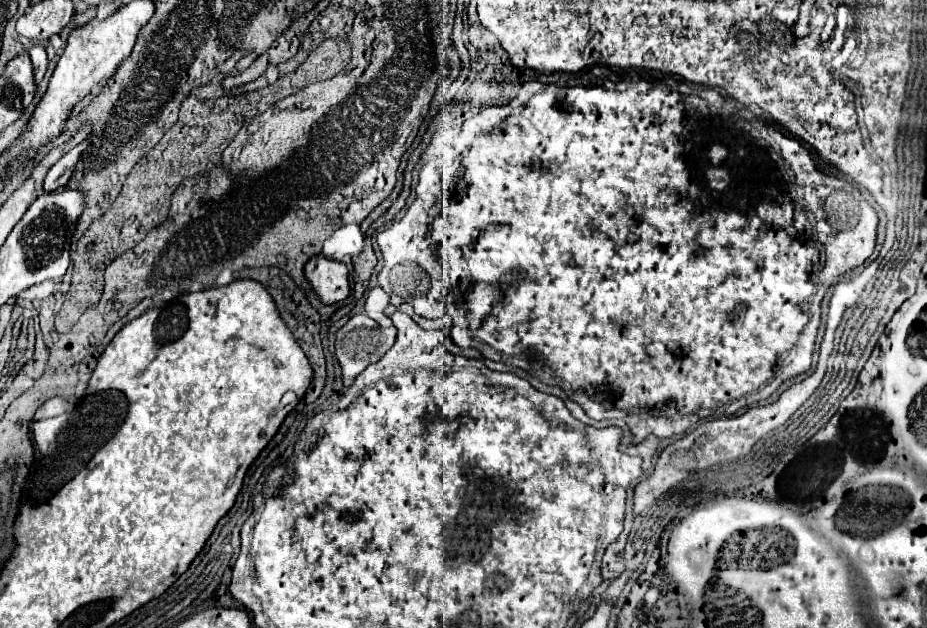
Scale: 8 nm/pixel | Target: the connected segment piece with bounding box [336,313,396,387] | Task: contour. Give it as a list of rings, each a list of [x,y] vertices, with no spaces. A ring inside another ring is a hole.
[[[364,313],[350,317],[348,323],[344,327],[340,327],[336,333],[336,357],[338,357],[338,363],[342,367],[344,385],[350,387],[354,383],[356,375],[360,375],[370,363],[376,363],[394,345],[394,339],[396,339],[394,325],[384,329],[384,327],[376,325],[376,321]]]

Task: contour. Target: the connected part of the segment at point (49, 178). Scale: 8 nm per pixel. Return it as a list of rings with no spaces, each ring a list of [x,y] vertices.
[[[86,139],[84,143],[80,143],[74,149],[70,149],[60,161],[56,161],[52,165],[52,169],[48,171],[48,175],[44,179],[44,191],[60,189],[60,187],[64,187],[68,183],[68,179],[70,179],[70,175],[74,171],[74,165],[80,161],[80,155],[84,153],[84,149],[88,149],[88,145],[90,145],[90,141]]]

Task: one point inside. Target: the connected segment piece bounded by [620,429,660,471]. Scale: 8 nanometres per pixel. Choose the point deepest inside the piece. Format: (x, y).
(646, 449)

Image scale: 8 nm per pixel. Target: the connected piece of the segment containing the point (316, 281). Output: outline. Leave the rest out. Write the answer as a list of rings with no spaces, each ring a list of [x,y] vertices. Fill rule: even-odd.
[[[318,253],[306,263],[304,273],[314,291],[320,295],[322,303],[344,301],[350,293],[348,265],[344,261],[334,261]]]

